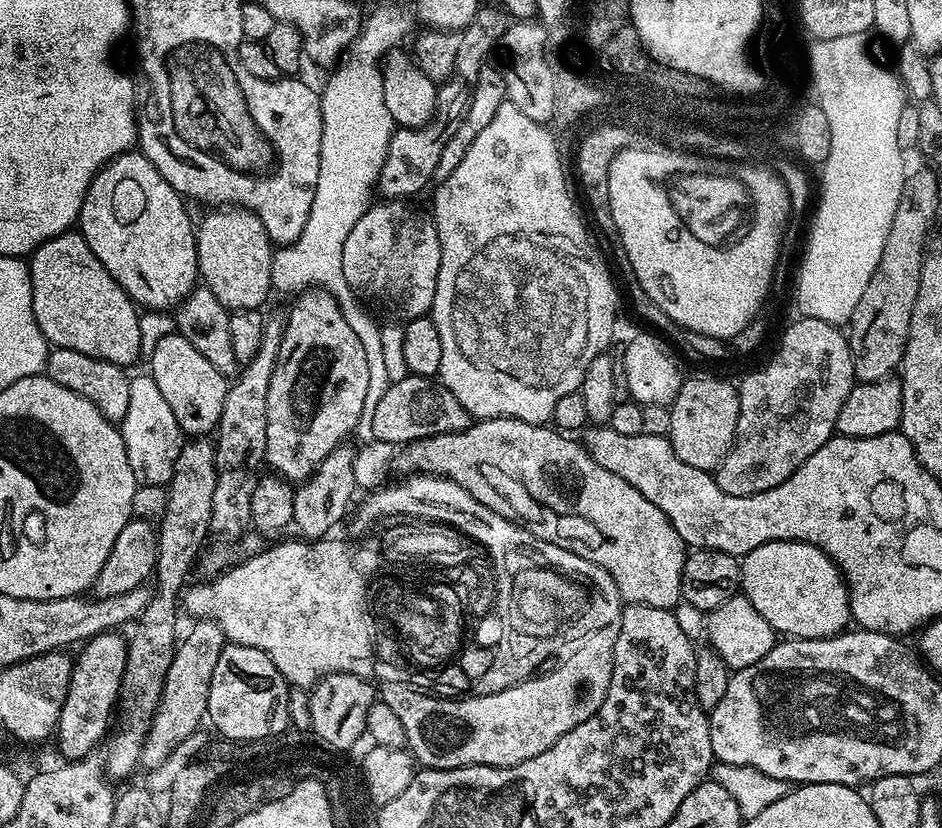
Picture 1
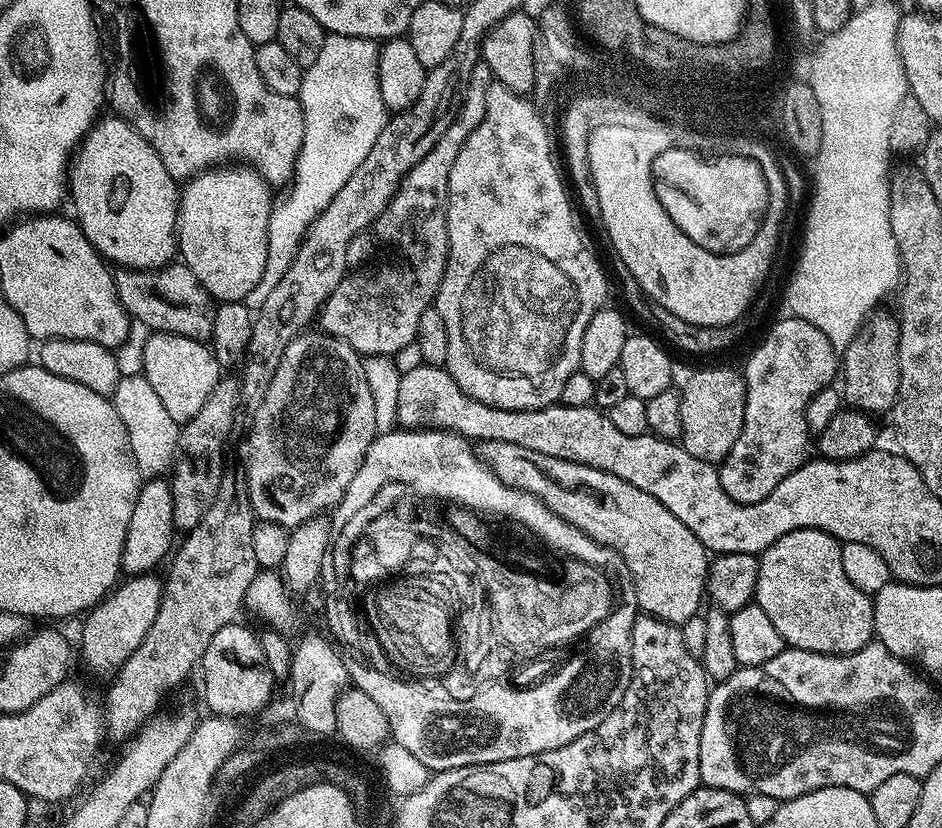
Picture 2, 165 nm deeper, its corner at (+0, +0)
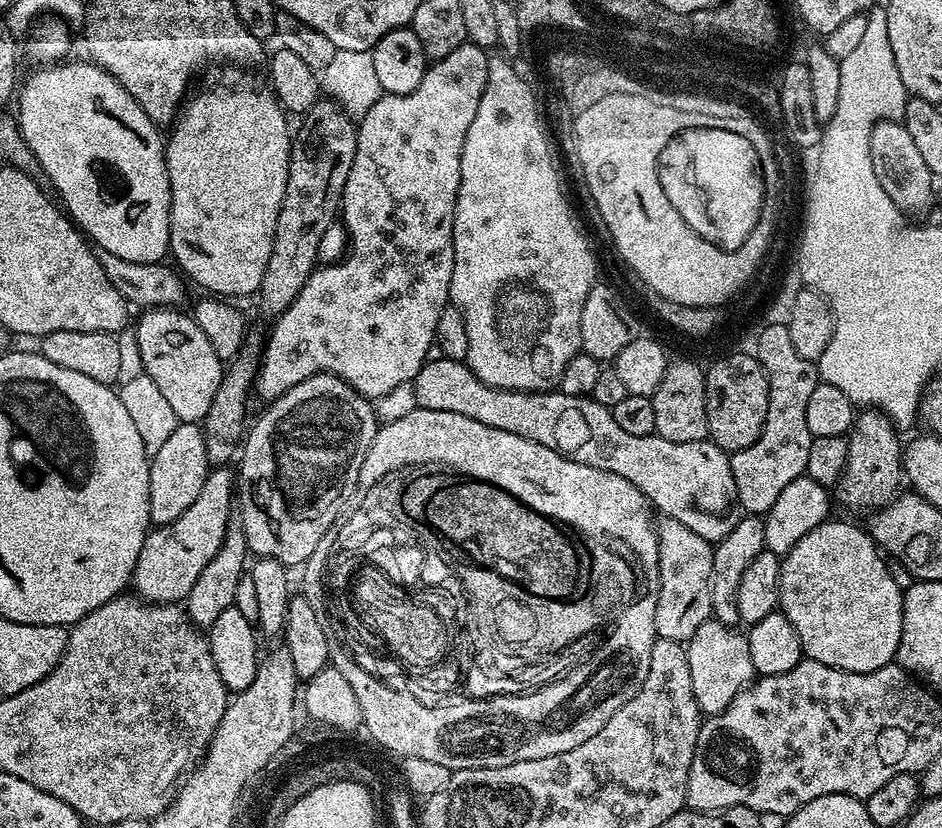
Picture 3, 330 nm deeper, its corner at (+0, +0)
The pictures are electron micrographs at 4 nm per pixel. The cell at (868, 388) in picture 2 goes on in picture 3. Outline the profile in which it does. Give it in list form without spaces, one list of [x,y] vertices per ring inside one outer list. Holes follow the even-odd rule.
[[[864,408],[861,413],[847,433],[846,466],[834,485],[835,503],[837,500],[848,512],[864,512],[883,505],[901,491],[900,480],[902,484],[902,440],[896,437],[896,425],[879,408]]]

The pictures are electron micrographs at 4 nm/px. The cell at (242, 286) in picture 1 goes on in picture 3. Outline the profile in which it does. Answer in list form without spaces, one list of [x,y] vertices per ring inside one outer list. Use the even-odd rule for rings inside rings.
[[[239,67],[227,68],[220,84],[185,99],[171,129],[173,132],[169,136],[167,133],[164,157],[172,195],[168,242],[171,259],[176,259],[175,267],[191,283],[193,280],[198,287],[205,288],[205,293],[236,298],[232,296],[248,296],[260,291],[262,274],[266,274],[266,262],[270,262],[270,250],[274,246],[282,194],[286,194],[294,136],[290,128],[288,132],[289,117],[271,87],[260,85]]]

